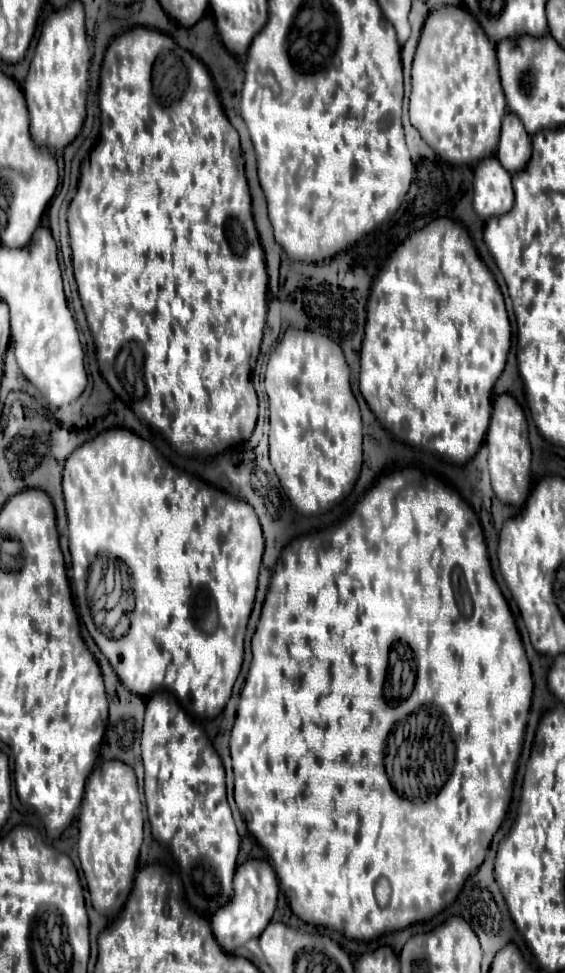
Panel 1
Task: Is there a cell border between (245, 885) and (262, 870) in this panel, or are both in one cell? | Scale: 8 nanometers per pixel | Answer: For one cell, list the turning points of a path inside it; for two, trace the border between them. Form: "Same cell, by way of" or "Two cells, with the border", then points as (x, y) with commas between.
Same cell, by way of (241, 880), (251, 866)

